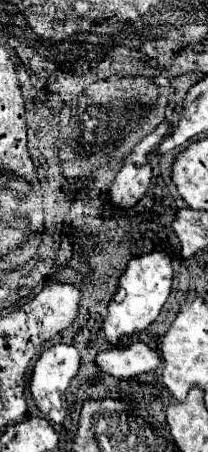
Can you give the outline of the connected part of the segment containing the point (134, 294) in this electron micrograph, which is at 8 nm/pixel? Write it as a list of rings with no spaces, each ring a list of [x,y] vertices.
[[[150,252],[128,262],[128,268],[120,278],[120,286],[124,286],[126,298],[120,304],[110,304],[108,316],[104,320],[104,334],[110,344],[120,342],[124,336],[134,336],[142,332],[160,316],[160,308],[166,304],[172,290],[172,278],[172,260],[164,252]]]

